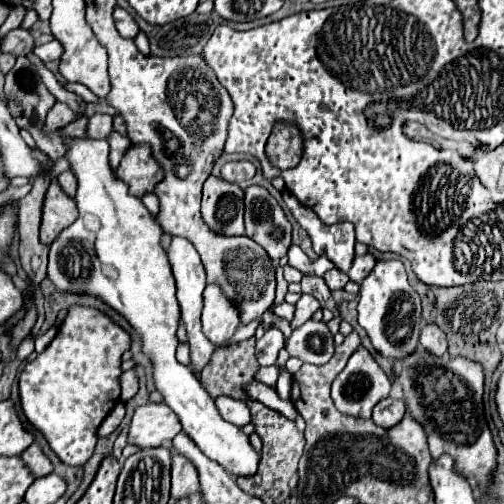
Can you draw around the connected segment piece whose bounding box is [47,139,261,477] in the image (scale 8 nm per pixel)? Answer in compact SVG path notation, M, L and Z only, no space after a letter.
M69 139L67 143L69 149L65 157L71 161L79 181L75 195L79 219L63 229L51 245L47 277L61 291L97 295L109 307L119 311L141 333L143 353L151 357L155 367L155 387L179 417L183 433L187 433L209 459L219 463L233 477L255 475L261 457L249 443L249 435L219 415L215 401L201 387L193 371L175 359L175 333L181 317L171 265L161 245L161 225L151 217L141 199L133 197L127 185L113 175L109 167L109 143L105 139Z

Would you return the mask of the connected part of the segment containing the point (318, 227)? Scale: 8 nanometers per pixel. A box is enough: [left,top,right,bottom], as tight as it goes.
[283,191,355,273]

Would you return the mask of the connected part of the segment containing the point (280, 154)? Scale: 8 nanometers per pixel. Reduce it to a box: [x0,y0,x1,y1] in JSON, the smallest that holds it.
[267,121,303,169]

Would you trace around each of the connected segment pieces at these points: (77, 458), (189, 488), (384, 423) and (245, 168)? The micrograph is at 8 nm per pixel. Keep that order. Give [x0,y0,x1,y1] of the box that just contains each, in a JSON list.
[[19,305,131,465],[171,453,199,499],[371,397,405,429],[221,161,255,183]]

